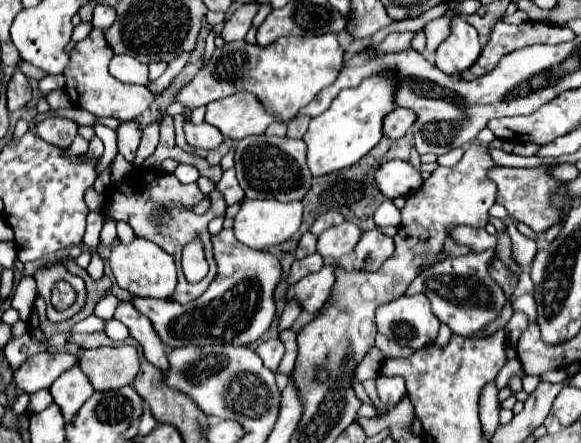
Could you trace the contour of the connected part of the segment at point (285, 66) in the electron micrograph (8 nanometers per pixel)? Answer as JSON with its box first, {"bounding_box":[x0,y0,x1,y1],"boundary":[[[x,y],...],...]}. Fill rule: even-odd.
{"bounding_box":[175,34,343,124],"boundary":[[[337,34],[323,36],[287,36],[277,38],[269,46],[241,42],[227,42],[215,48],[207,64],[199,68],[195,78],[175,94],[175,102],[185,106],[183,124],[189,122],[191,110],[205,106],[213,100],[233,96],[237,92],[253,94],[269,114],[281,122],[289,122],[305,108],[317,92],[327,88],[339,74],[343,64],[343,50]]]}

